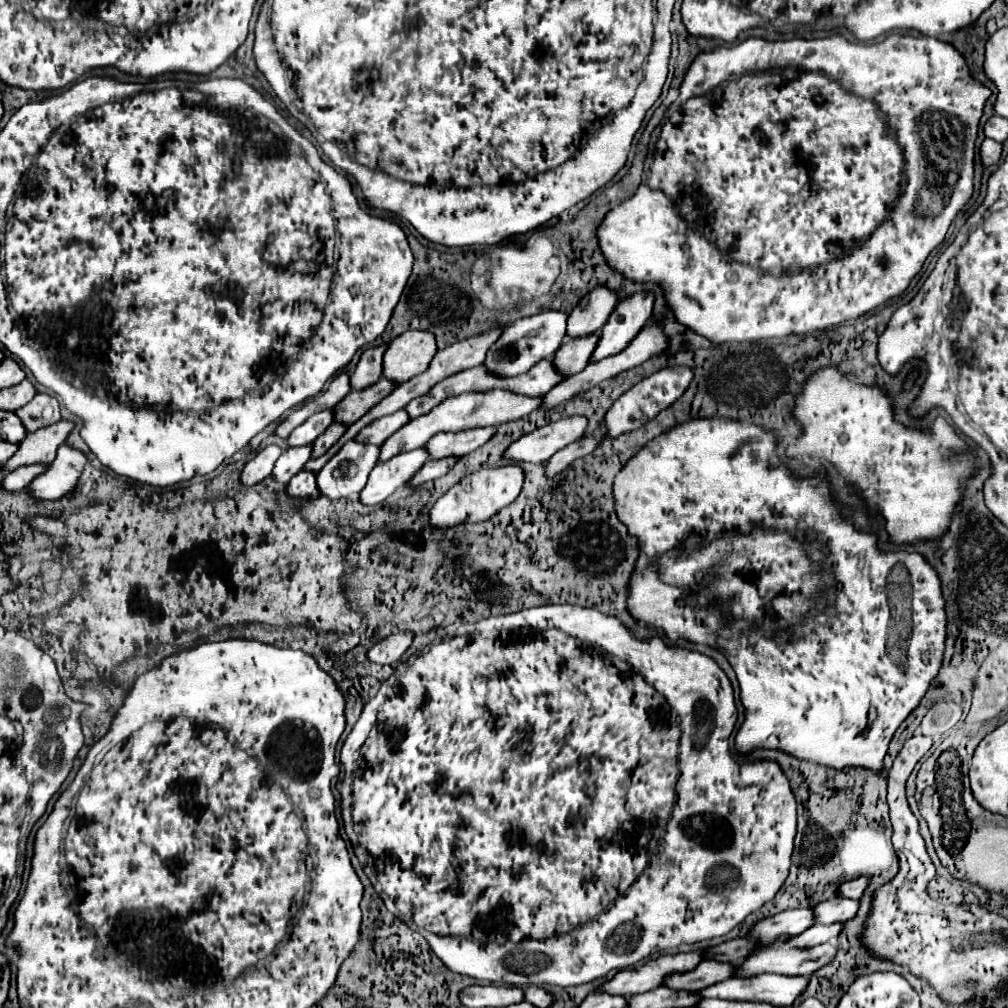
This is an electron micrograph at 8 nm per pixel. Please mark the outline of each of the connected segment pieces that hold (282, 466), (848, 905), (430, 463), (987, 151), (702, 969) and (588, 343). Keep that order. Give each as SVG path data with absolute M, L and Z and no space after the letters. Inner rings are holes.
M311 444L307 448L299 446L299 448L289 448L287 452L283 452L283 456L277 460L275 468L273 468L273 478L281 484L287 484L299 470L303 470L305 462L311 458Z
M843 896L829 898L815 906L815 920L817 924L831 924L831 922L845 922L851 920L859 912L859 902Z
M447 456L447 458L439 458L439 460L427 460L427 464L423 464L423 468L411 478L411 486L419 486L419 484L425 484L429 480L435 480L443 474L447 474L449 468L453 468L453 464L457 464L459 458L455 456Z
M985 140L981 144L979 154L981 154L983 166L995 166L999 162L999 158L1001 158L1001 144L995 142L995 140Z
M703 960L695 970L685 974L675 974L665 980L665 986L675 990L687 990L687 992L699 992L703 988L709 988L711 984L723 982L727 978L735 976L733 964L723 964L717 960Z
M599 332L595 336L579 336L579 340L567 340L555 354L553 364L557 366L563 376L571 376L581 372L589 360L591 352L595 350L595 344L599 342Z

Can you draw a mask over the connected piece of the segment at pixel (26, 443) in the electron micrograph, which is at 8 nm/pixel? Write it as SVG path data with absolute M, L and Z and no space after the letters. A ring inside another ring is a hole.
M61 420L47 428L39 428L39 432L31 432L21 444L15 456L5 464L5 472L11 472L25 464L49 464L57 456L57 448L67 440L69 432L75 428L73 422Z

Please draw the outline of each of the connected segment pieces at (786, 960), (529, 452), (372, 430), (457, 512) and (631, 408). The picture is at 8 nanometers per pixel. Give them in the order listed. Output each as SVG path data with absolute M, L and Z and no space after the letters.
M787 944L761 948L759 952L753 952L753 954L737 968L737 976L755 976L755 974L763 974L763 972L785 974L785 976L811 976L811 972L817 972L819 968L823 968L823 964L827 964L827 960L833 960L833 954L835 954L837 950L839 950L839 948L831 948L829 944L819 944L819 946L815 946L815 948L789 948Z
M567 416L557 422L549 422L519 440L515 440L505 456L513 462L547 462L555 452L567 444L579 440L587 428L585 416Z
M399 410L399 412L393 412L389 416L383 416L371 424L367 424L357 436L355 440L359 442L369 442L369 444L383 444L391 434L395 434L401 426L405 426L409 422L409 416L405 410Z
M505 464L499 468L481 468L459 480L453 488L449 488L431 510L431 524L439 528L449 528L461 522L483 522L497 514L501 508L509 506L521 492L525 482L525 472L517 464Z
M673 366L673 368L663 368L655 374L651 374L649 378L643 378L641 382L637 382L619 400L615 400L615 404L607 412L607 416L605 416L605 426L609 430L607 436L617 438L625 432L641 428L649 420L653 420L661 410L669 408L679 396L683 396L683 392L687 390L687 384L691 384L691 376L693 376L693 372L689 366Z

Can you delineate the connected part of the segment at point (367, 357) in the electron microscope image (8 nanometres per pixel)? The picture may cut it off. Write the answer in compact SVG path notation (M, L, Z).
M387 344L369 348L361 354L361 360L351 374L351 388L363 390L367 386L373 386L383 376L383 352L387 350Z

